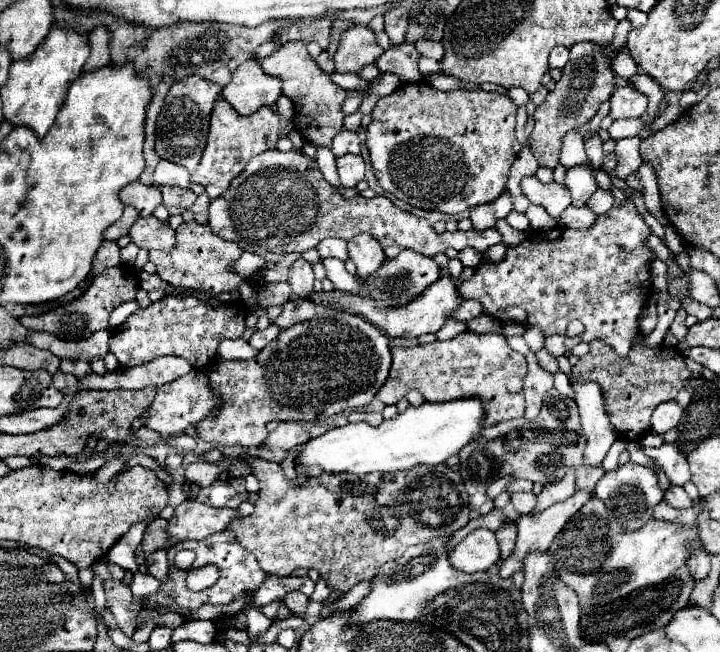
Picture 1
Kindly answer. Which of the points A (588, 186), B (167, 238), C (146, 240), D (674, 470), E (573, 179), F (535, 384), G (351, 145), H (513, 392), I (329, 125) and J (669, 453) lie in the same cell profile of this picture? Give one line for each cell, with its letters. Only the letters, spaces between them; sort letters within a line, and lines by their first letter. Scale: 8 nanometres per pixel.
A E
B C
D J
F
G
H
I

